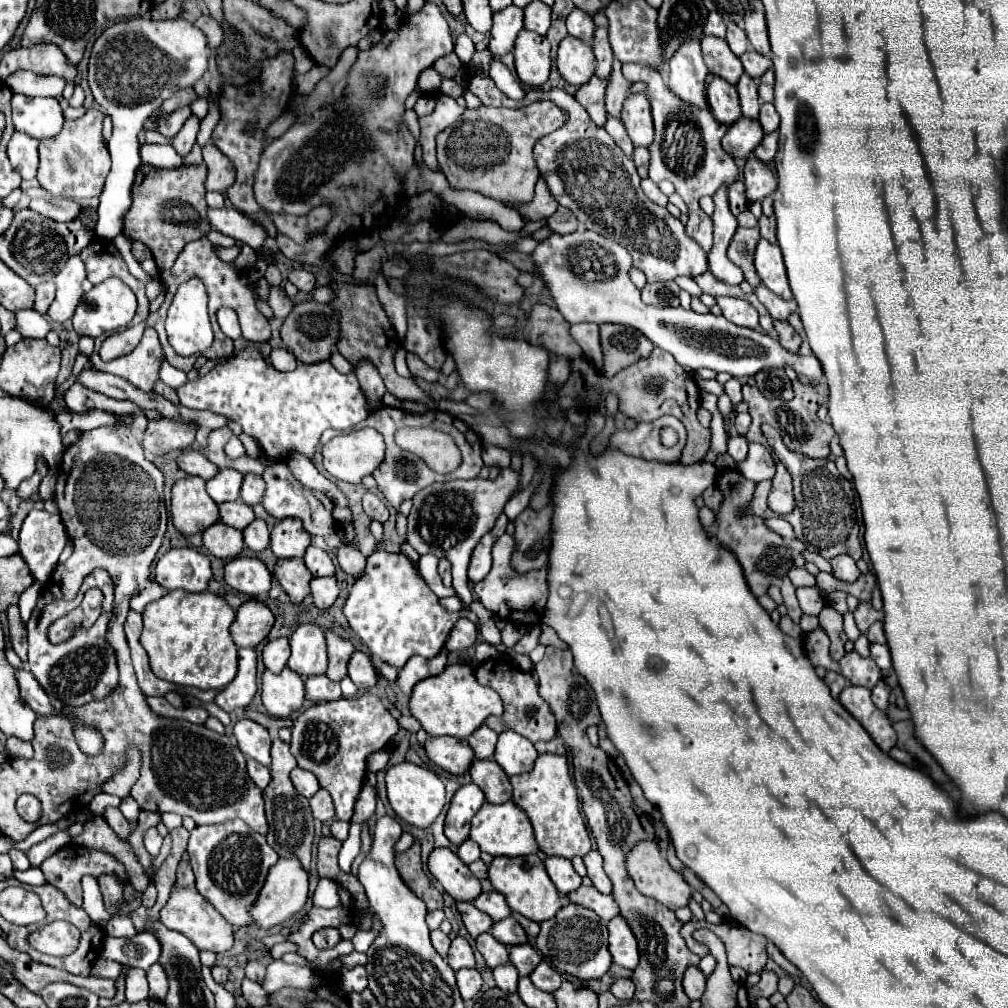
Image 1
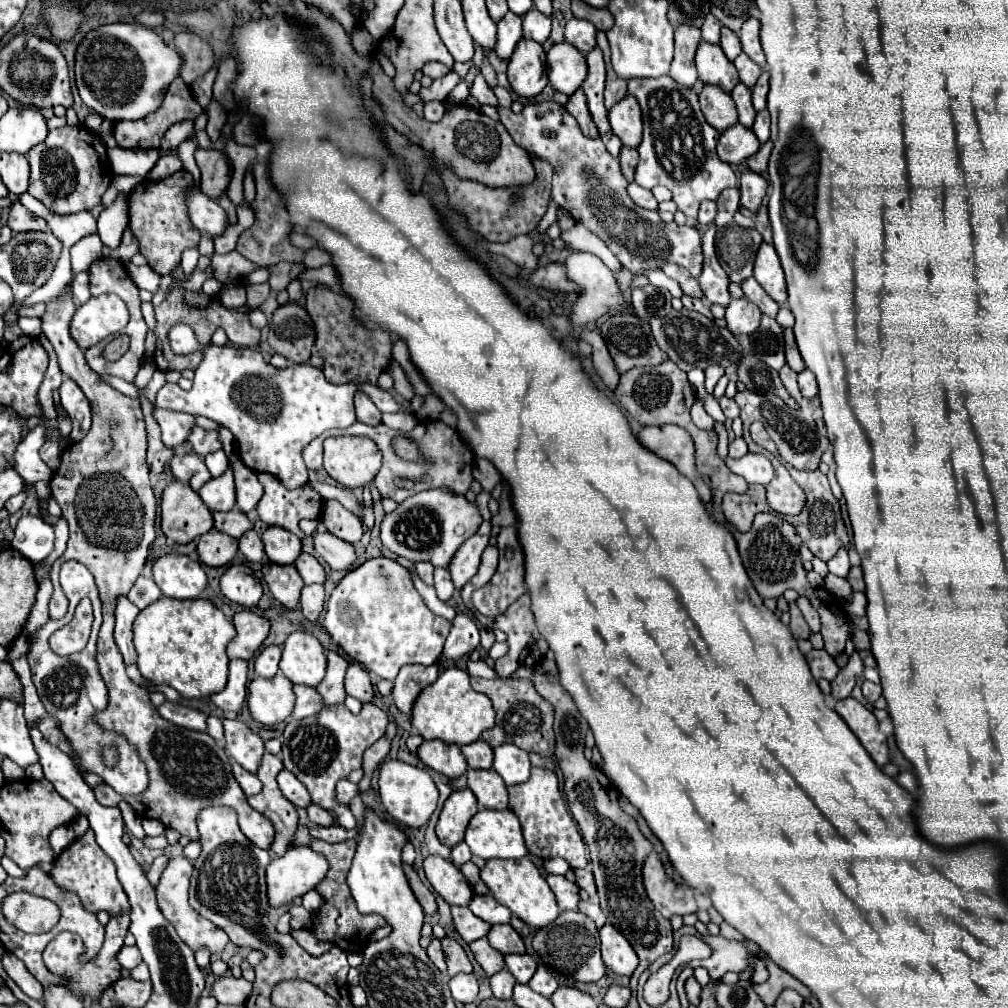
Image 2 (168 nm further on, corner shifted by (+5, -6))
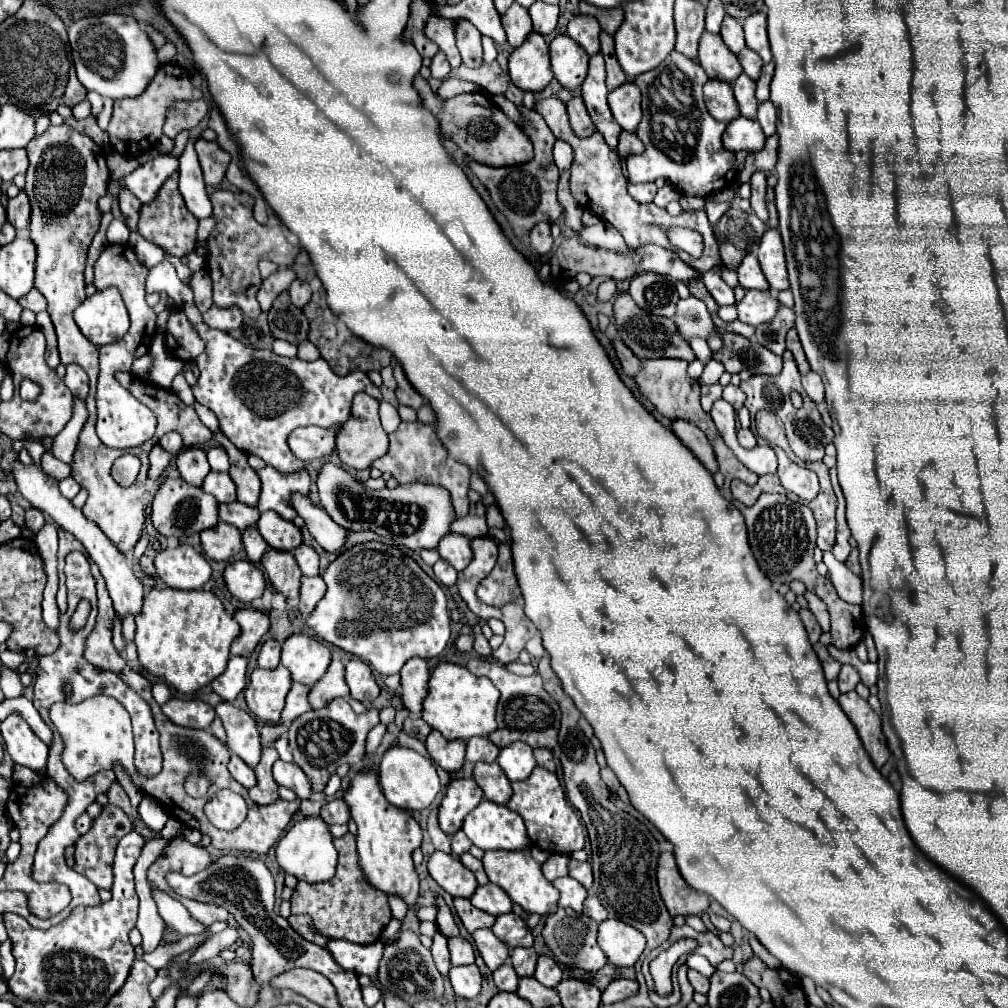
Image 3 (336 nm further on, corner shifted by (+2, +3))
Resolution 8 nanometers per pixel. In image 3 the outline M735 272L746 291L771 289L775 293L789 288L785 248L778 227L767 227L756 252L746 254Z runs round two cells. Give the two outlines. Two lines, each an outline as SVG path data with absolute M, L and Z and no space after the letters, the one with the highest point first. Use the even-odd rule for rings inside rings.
M767 227L755 255L772 292L789 288L785 248L778 227Z
M750 252L744 256L743 260L735 271L740 286L747 290L769 290L770 284L766 281L764 273L761 270L755 252Z

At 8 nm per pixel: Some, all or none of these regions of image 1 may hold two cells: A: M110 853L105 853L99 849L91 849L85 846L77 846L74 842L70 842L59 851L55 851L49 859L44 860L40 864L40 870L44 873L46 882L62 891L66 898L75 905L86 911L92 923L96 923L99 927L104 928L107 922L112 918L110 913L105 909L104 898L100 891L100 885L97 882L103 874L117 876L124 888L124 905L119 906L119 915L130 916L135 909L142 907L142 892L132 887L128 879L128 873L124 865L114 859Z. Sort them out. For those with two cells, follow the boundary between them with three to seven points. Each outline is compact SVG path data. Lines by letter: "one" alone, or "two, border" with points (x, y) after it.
A: two, border (97, 878), (86, 874), (80, 880), (82, 907)

